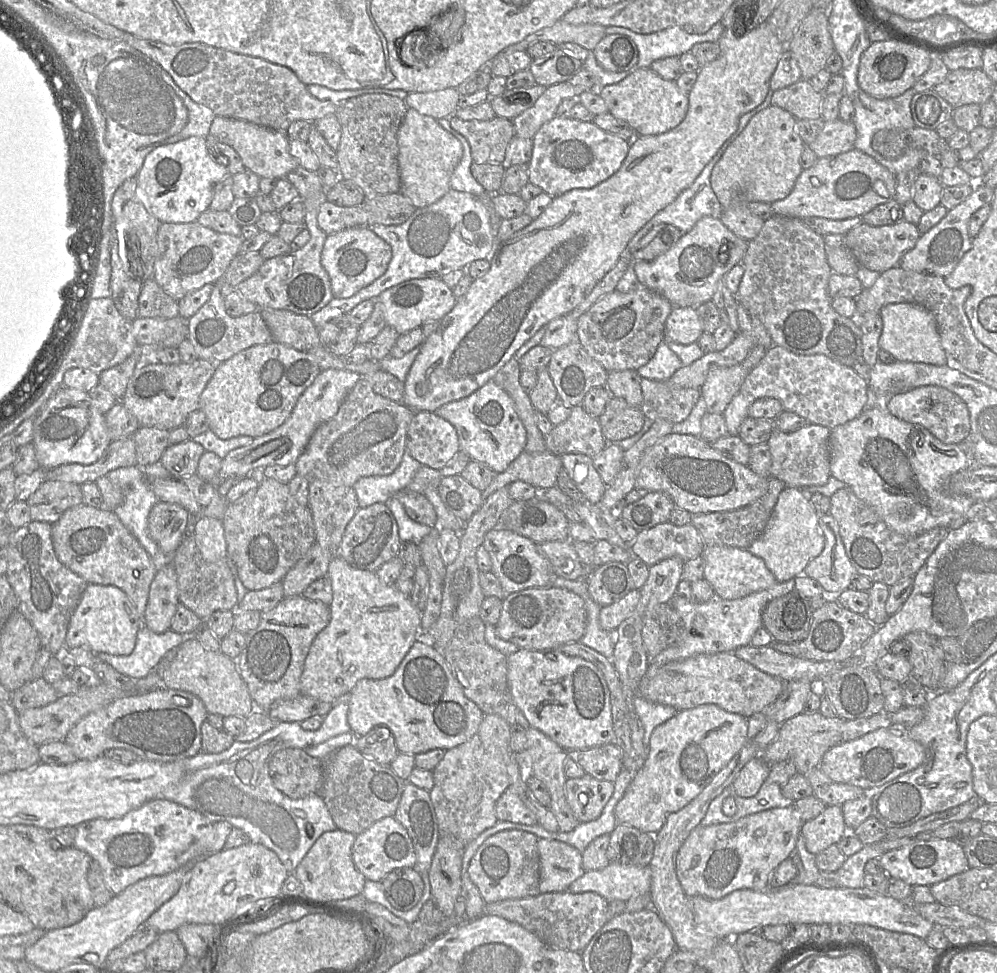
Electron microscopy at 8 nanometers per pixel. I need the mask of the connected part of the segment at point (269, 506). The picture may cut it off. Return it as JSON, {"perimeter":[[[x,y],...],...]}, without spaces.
{"perimeter":[[[266,477],[255,489],[230,502],[222,522],[227,543],[227,559],[236,566],[236,575],[249,591],[261,590],[280,583],[316,542],[309,506],[299,504],[290,494],[288,484],[273,478]]]}

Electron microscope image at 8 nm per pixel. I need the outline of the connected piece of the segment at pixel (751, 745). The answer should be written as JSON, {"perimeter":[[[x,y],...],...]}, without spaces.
{"perimeter":[[[748,740],[742,748],[732,757],[702,791],[687,805],[671,813],[661,829],[654,835],[654,854],[650,861],[651,870],[651,907],[659,914],[660,918],[670,928],[677,949],[680,950],[711,950],[721,939],[707,935],[697,926],[691,908],[690,896],[687,896],[678,880],[676,872],[676,857],[678,851],[690,832],[700,824],[708,809],[710,802],[726,787],[732,785],[733,780],[741,768],[752,758],[758,756],[759,749],[752,740]]]}

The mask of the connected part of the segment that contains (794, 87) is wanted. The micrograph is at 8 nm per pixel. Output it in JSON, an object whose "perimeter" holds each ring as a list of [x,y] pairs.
{"perimeter":[[[809,80],[798,82],[774,91],[771,105],[778,106],[797,120],[818,120],[821,118],[823,92],[816,91]]]}

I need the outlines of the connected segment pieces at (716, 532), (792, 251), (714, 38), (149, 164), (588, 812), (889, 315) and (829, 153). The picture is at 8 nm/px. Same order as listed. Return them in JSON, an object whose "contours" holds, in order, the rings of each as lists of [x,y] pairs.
{"contours":[[[[769,475],[767,492],[753,503],[730,511],[693,514],[691,523],[699,531],[706,546],[724,545],[747,549],[762,535],[777,503],[778,497],[785,487],[787,486],[784,482]]],[[[774,215],[773,217],[765,220],[758,235],[748,242],[747,250],[740,264],[744,266],[744,274],[738,291],[735,294],[737,303],[739,302],[744,305],[751,313],[759,318],[770,334],[774,345],[783,347],[796,354],[823,354],[836,362],[850,367],[852,367],[858,358],[862,356],[862,332],[859,321],[853,318],[841,316],[831,306],[832,298],[828,294],[828,282],[832,274],[832,270],[826,258],[824,238],[808,228],[801,219]]],[[[720,21],[704,34],[689,34],[679,26],[650,34],[639,34],[621,26],[608,26],[605,30],[607,35],[622,34],[631,38],[638,49],[637,67],[648,69],[655,60],[690,52],[697,43],[718,42],[725,27]]],[[[191,136],[152,150],[136,177],[138,193],[154,217],[162,223],[188,223],[197,221],[209,209],[215,185],[228,175],[228,168],[211,156],[206,138]]],[[[587,773],[580,778],[568,778],[565,782],[566,801],[580,823],[597,819],[614,789],[613,782],[598,780]]],[[[890,303],[882,307],[880,315],[883,329],[878,345],[889,352],[895,360],[946,364],[946,354],[941,346],[937,323],[929,310],[914,303]]],[[[837,118],[824,122],[821,132],[808,146],[818,158],[833,157],[854,149],[857,137],[853,122],[844,122]]]]}

